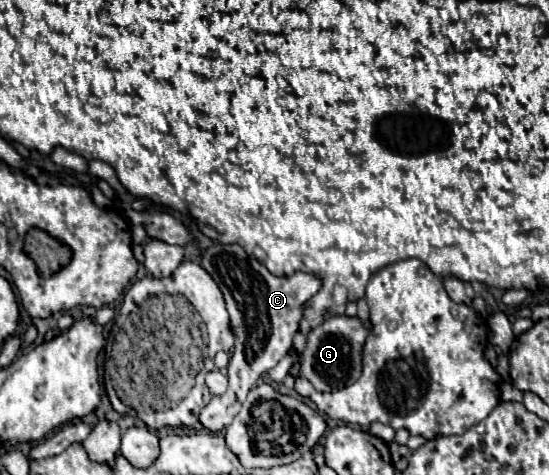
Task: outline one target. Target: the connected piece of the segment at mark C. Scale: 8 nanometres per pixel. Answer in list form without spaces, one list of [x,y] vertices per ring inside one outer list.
[[[213,243],[207,247],[201,257],[201,267],[219,285],[231,319],[231,331],[235,335],[235,345],[227,367],[229,389],[225,395],[213,397],[211,403],[207,403],[199,413],[201,425],[207,431],[217,433],[225,429],[239,413],[249,389],[257,385],[261,373],[275,367],[291,351],[293,337],[299,331],[299,323],[303,319],[303,307],[321,289],[321,279],[303,271],[297,271],[289,277],[273,275],[265,265],[261,265],[255,257],[249,257],[243,247],[235,243]]]

